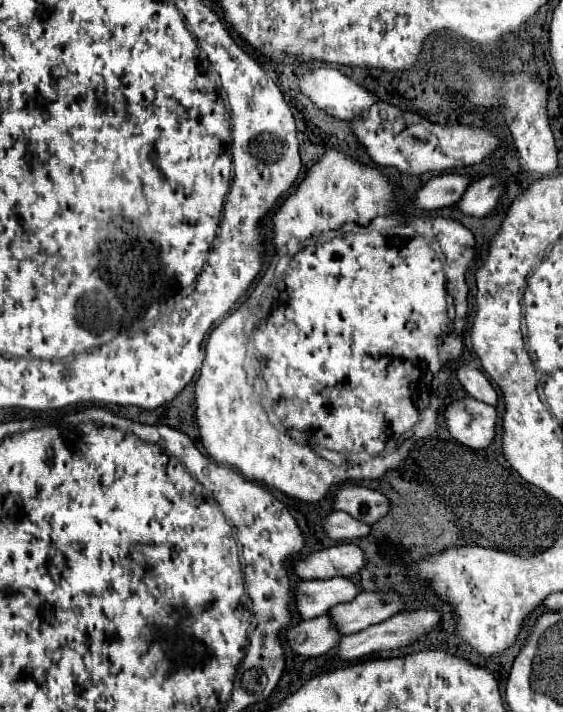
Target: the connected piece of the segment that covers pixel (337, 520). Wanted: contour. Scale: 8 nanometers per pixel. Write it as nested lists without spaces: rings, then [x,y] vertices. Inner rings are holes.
[[[330,511],[322,521],[322,529],[334,541],[352,541],[370,533],[370,527],[366,523],[356,521],[344,511]]]

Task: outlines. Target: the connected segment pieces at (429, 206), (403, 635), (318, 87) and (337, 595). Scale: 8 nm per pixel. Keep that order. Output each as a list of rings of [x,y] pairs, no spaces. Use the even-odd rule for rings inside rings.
[[[446,173],[446,175],[432,177],[426,185],[422,185],[414,193],[412,203],[418,209],[424,209],[424,211],[450,207],[462,197],[462,193],[466,191],[468,183],[470,183],[468,177],[456,175],[456,173]]]
[[[420,609],[420,611],[412,611],[412,613],[396,613],[394,617],[382,621],[378,625],[370,625],[364,631],[340,637],[336,657],[342,659],[342,661],[348,661],[348,659],[360,659],[360,657],[364,657],[368,653],[374,653],[374,651],[390,651],[390,649],[406,647],[414,639],[418,639],[422,633],[430,631],[438,623],[438,619],[440,619],[440,615],[434,609]]]
[[[308,69],[300,81],[300,91],[322,111],[338,119],[358,117],[364,109],[378,101],[372,93],[344,77],[338,69]]]
[[[346,577],[334,579],[310,579],[300,581],[294,589],[296,611],[302,619],[326,615],[338,603],[352,601],[358,595],[358,587]]]

